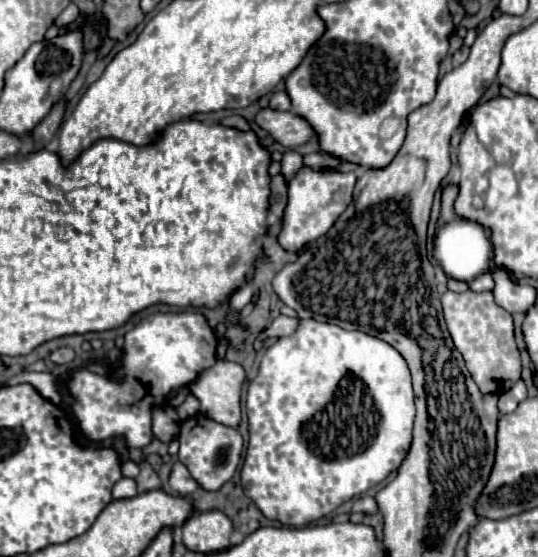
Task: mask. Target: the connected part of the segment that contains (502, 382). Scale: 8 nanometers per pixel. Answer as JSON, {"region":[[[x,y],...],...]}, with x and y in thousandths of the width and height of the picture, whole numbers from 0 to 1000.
{"region":[[[833,519],[818,540],[822,540],[833,598],[848,627],[859,634],[866,662],[885,684],[885,691],[892,695],[892,702],[941,706],[967,680],[967,670],[970,670],[967,627],[955,605],[952,566],[929,548],[922,548],[914,522],[844,526]]]}

